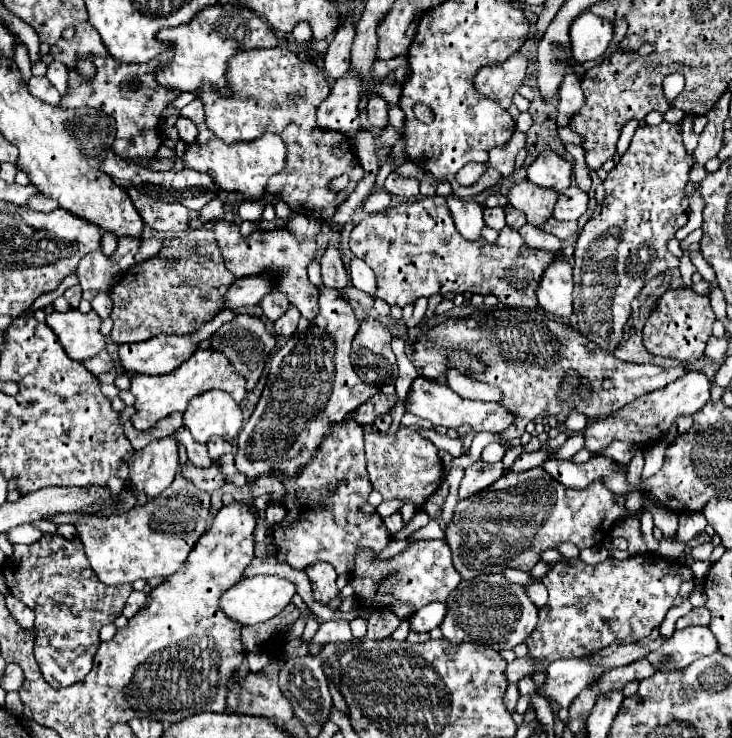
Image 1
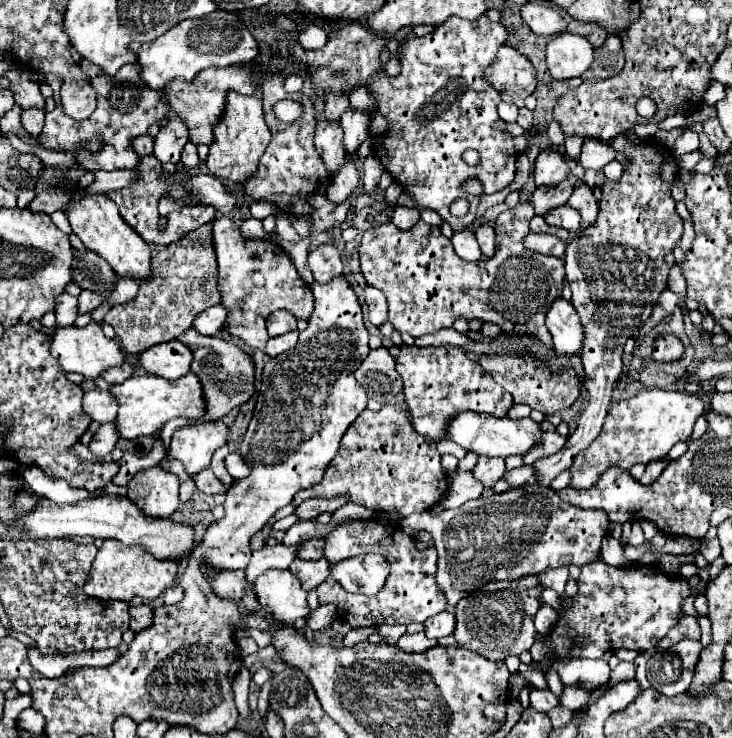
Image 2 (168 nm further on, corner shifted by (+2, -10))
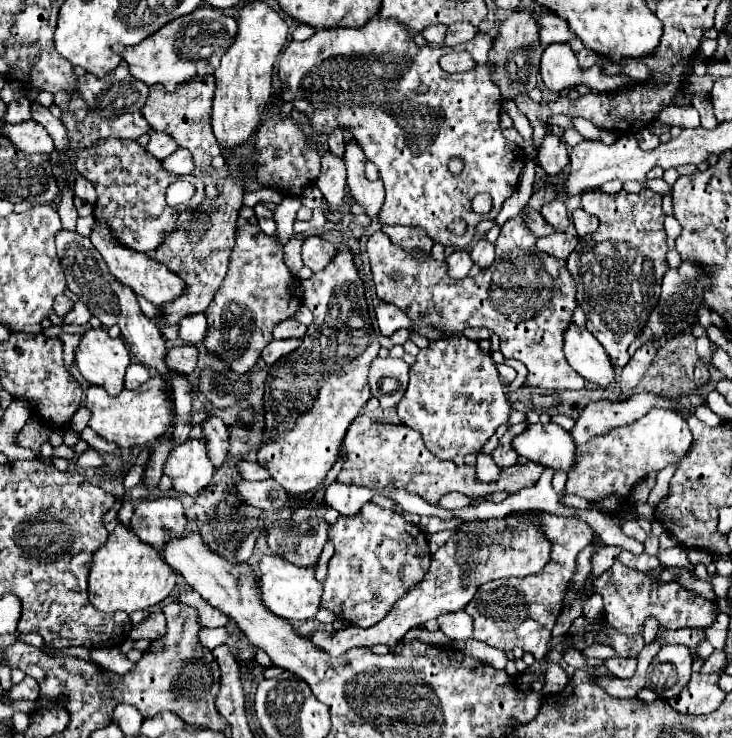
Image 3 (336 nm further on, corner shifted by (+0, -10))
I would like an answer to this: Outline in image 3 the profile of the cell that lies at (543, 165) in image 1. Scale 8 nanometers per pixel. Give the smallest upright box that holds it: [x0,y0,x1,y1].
[539,132,569,176]

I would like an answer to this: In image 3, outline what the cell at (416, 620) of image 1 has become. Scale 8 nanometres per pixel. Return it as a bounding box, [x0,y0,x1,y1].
[437,610,473,640]

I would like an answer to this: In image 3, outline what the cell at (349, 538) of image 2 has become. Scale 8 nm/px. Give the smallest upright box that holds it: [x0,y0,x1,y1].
[321,502,431,628]

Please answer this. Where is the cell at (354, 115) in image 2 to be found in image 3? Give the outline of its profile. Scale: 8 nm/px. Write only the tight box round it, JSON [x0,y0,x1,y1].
[345,140,385,218]

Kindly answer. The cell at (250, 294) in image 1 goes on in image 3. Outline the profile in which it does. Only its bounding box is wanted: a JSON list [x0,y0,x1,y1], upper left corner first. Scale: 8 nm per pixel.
[179,314,207,344]

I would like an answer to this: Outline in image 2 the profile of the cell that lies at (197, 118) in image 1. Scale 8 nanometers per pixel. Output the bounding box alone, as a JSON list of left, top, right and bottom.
[153,118,187,164]

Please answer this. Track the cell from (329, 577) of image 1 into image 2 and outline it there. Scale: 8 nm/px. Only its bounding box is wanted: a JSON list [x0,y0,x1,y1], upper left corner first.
[289,560,329,592]

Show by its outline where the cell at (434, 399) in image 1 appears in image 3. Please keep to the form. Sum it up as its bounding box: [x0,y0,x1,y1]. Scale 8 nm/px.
[513,424,577,472]

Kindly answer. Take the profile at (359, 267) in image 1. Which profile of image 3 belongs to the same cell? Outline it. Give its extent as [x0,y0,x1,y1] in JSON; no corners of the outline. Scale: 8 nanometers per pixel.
[375,302,409,338]

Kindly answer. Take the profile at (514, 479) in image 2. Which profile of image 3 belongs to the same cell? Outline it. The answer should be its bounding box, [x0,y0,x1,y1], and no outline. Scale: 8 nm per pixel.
[477,454,499,482]

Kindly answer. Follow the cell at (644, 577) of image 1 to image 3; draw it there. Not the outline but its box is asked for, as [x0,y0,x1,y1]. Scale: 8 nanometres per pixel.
[593,560,715,634]

